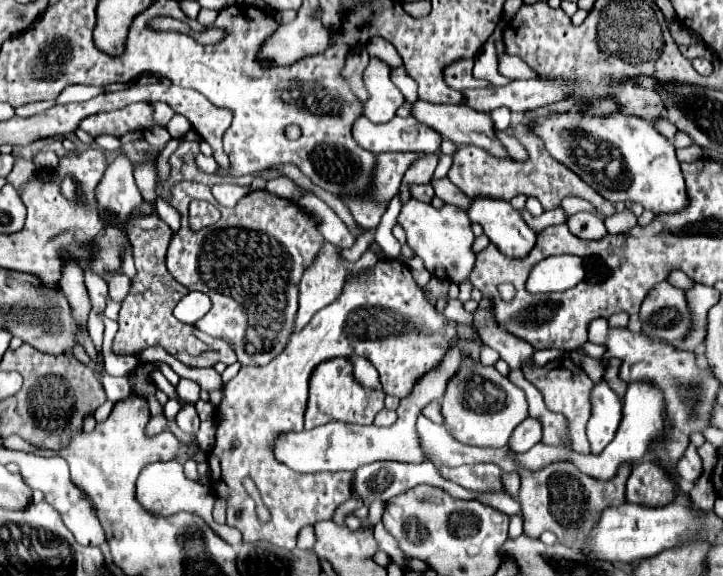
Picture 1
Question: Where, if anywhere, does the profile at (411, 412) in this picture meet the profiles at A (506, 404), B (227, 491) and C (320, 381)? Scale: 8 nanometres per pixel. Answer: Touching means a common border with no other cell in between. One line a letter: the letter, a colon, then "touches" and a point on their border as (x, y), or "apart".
A: touches (450, 380)
B: touches (280, 459)
C: touches (341, 421)

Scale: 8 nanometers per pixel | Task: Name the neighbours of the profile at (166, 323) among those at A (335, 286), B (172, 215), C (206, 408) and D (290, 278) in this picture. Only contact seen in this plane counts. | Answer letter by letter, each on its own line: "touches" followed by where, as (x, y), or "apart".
A: apart
B: touches (165, 223)
C: apart
D: touches (219, 338)

